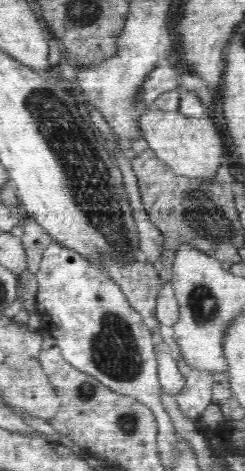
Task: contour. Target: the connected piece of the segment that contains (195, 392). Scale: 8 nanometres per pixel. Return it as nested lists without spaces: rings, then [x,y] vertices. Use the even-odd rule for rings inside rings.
[[[184,358],[177,359],[177,366],[185,379],[184,387],[176,394],[175,400],[182,414],[188,419],[198,421],[199,415],[206,409],[212,397],[212,373],[192,369],[184,362]]]

